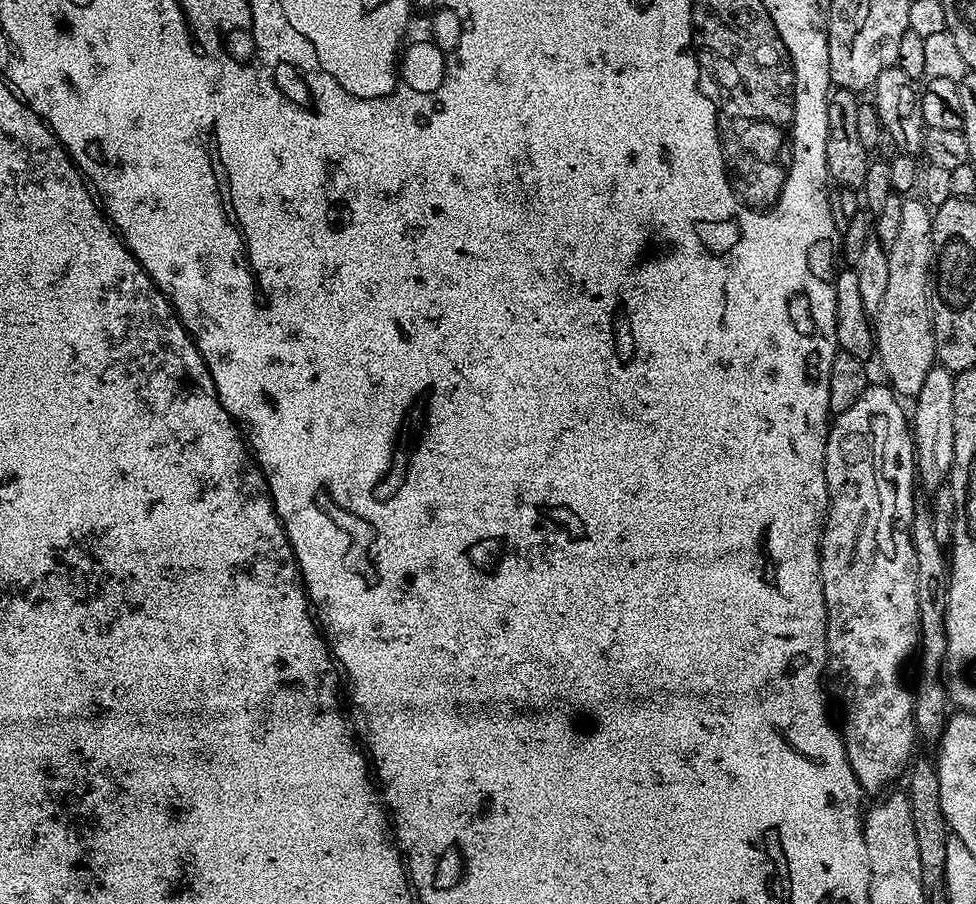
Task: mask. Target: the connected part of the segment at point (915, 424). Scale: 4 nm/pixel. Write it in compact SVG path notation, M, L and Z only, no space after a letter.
M934 366L930 374L926 374L926 382L922 382L922 390L914 397L913 408L910 408L910 431L912 447L916 454L916 474L918 484L929 490L945 487L952 474L954 462L954 382L955 375L948 368Z

